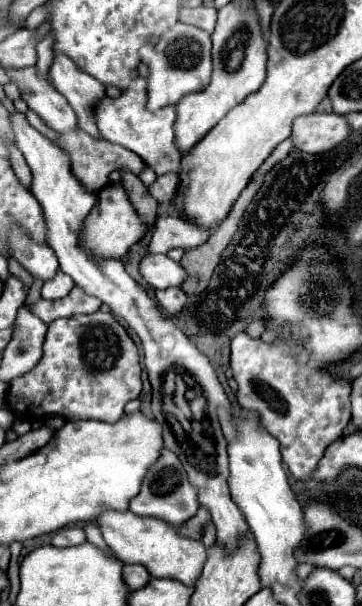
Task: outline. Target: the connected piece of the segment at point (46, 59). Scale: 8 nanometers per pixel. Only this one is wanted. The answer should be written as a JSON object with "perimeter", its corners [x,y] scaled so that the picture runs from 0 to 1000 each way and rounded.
{"perimeter":[[[133,54],[110,71],[105,71],[105,104],[99,114],[116,127],[133,127],[133,111],[144,104],[144,71],[149,71],[149,58]]]}

